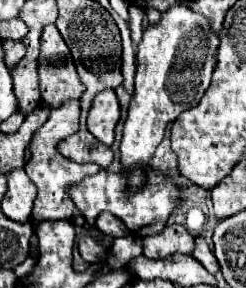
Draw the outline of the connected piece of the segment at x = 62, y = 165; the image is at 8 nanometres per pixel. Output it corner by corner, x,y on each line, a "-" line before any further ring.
79,100
63,102
59,108
51,110
47,124
43,124
43,128
39,128
39,132
31,140
31,148
29,148
31,158
25,164
25,172
33,180
33,184
37,186
37,198
33,204
33,216
35,216
33,226
37,226
41,220
69,218
75,212
75,206
71,204
71,200
67,200
65,188
71,184
77,184
85,176
93,176
95,172
101,170
97,164
77,164
77,162
71,162
57,152
59,140
63,140
65,136
71,136
79,130
79,112
81,112

